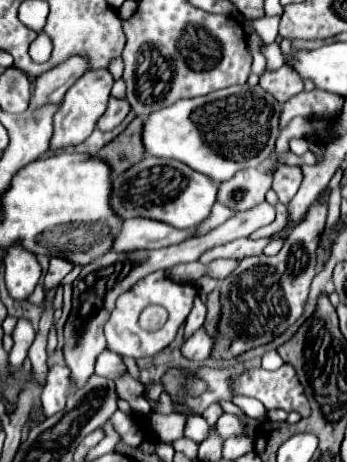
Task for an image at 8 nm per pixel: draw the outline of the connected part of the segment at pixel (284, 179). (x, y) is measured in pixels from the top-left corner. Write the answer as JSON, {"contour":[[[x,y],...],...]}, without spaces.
{"contour":[[[281,165],[275,171],[275,175],[273,175],[273,191],[277,193],[277,197],[279,197],[281,203],[287,205],[295,197],[301,179],[303,179],[303,175],[301,175],[301,169],[299,167]]]}

